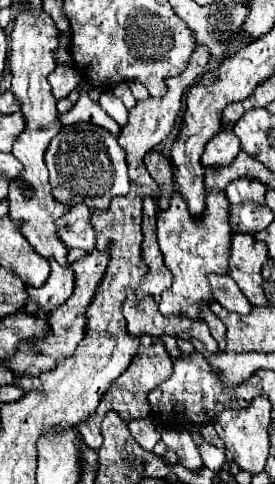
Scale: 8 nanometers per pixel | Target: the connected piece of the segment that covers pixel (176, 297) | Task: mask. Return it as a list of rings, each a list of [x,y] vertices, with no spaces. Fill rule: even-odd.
[[[174,178],[174,194],[170,198],[170,206],[168,210],[156,214],[160,250],[164,254],[168,270],[174,274],[172,288],[166,290],[160,298],[160,312],[164,316],[182,314],[194,320],[200,318],[200,300],[212,300],[206,274],[228,274],[228,248],[232,236],[232,228],[228,224],[228,210],[230,202],[226,194],[222,190],[210,190],[206,192],[204,214],[200,218],[192,218]]]

